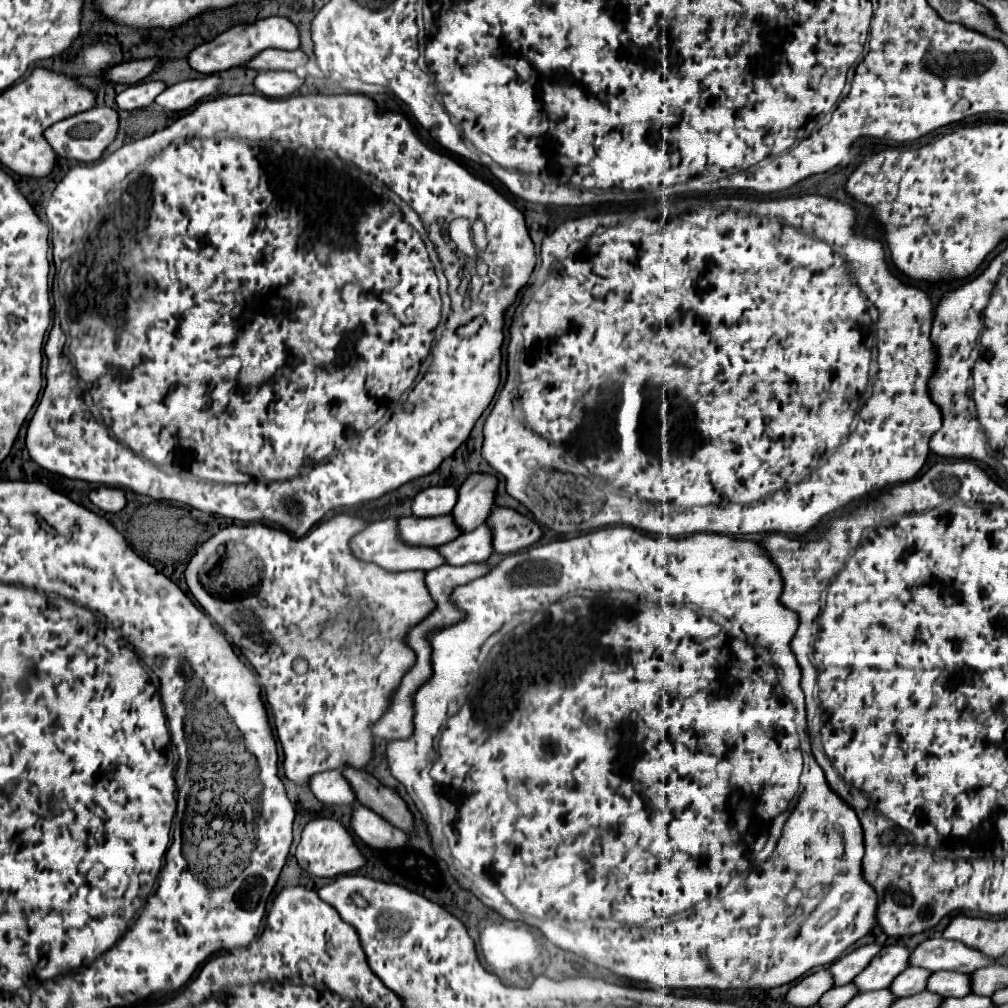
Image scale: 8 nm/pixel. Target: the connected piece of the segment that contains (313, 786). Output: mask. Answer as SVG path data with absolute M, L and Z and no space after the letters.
M338 770L318 772L310 776L308 786L314 792L314 796L324 804L348 804L350 806L356 802L356 796L350 784L342 778Z

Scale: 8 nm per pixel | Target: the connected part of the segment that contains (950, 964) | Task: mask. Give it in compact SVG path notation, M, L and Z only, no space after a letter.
M930 938L918 944L910 954L910 966L928 968L930 972L938 970L954 970L970 974L976 968L992 964L992 958L980 954L978 950L972 950L956 940L946 938Z

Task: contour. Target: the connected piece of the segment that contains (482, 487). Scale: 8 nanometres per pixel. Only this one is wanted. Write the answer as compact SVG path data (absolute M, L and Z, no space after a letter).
M472 474L458 490L458 502L452 518L462 534L478 528L494 504L496 478L488 474Z

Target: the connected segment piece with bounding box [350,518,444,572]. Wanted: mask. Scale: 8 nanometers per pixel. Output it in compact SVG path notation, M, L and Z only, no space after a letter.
M394 518L378 520L378 522L368 524L362 532L352 536L350 550L358 560L372 562L372 564L376 564L376 566L380 566L388 572L402 572L402 570L424 570L424 572L428 572L430 568L436 568L436 566L444 564L444 558L438 554L436 548L414 548L414 546L406 546L406 544L398 542L396 520Z

